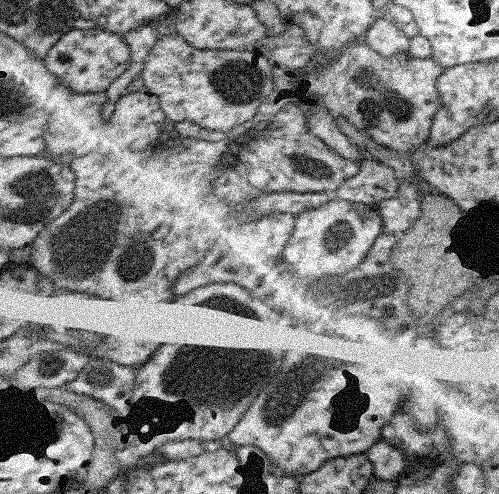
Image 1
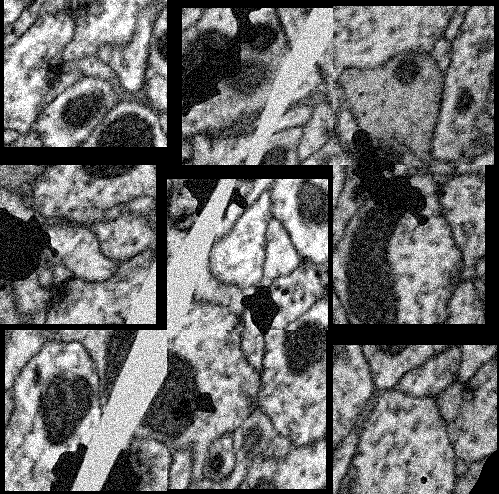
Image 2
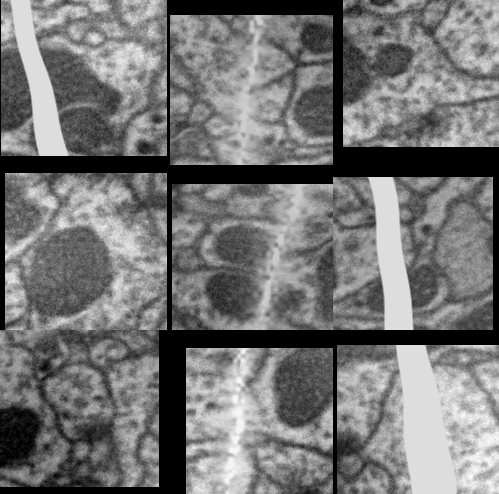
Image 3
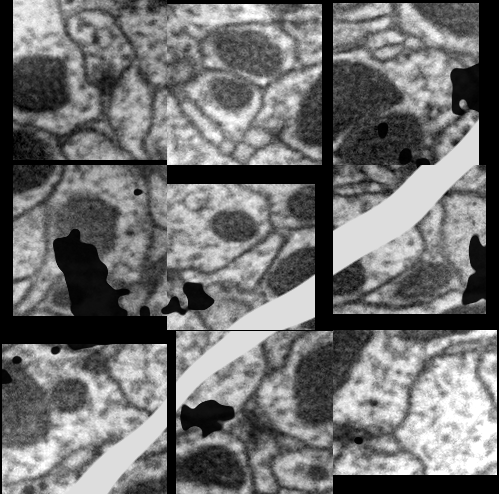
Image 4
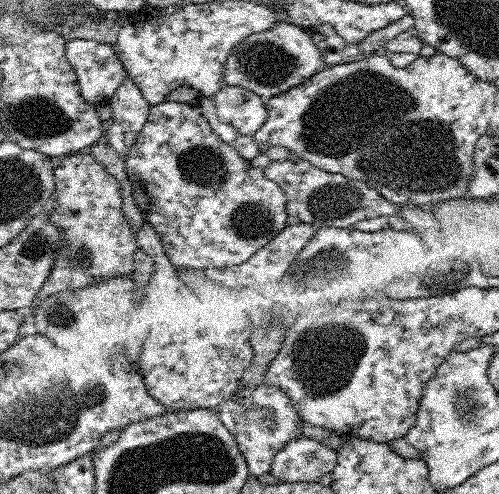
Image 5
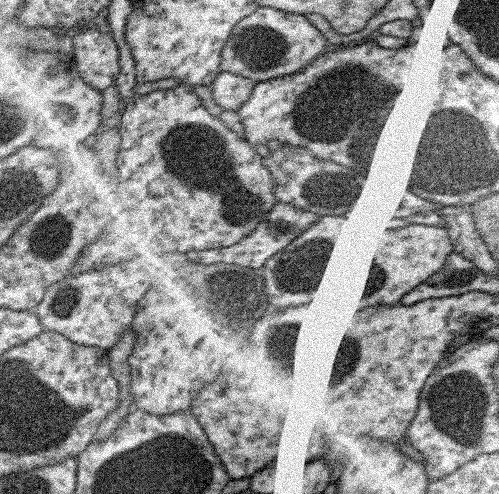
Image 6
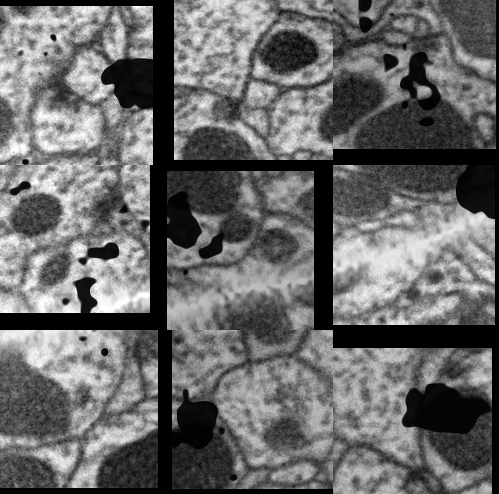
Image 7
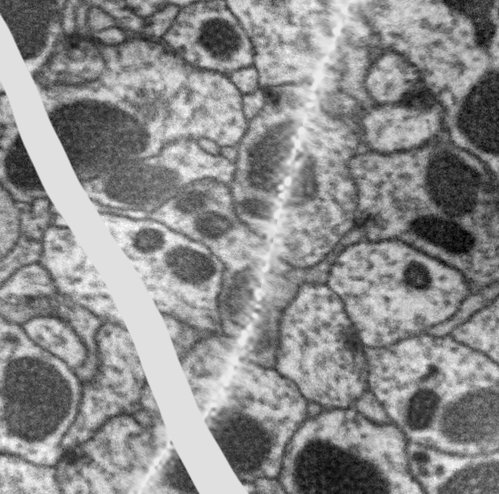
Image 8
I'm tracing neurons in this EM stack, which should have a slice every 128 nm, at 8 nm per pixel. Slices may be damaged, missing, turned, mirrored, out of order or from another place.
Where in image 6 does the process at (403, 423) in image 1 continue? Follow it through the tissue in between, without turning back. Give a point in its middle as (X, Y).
(456, 416)

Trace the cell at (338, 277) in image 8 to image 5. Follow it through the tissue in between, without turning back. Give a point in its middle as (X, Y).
(87, 320)

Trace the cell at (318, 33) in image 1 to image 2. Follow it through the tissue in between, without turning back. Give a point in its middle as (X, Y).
(106, 9)

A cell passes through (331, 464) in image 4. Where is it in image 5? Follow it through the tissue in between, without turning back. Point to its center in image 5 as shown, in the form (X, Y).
(304, 460)

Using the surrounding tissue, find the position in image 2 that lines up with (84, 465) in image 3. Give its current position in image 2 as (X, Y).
(45, 279)

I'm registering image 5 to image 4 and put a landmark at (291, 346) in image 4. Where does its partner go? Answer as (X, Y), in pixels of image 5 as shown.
(282, 328)

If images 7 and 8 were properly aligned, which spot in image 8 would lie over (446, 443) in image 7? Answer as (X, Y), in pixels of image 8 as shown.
(53, 418)

